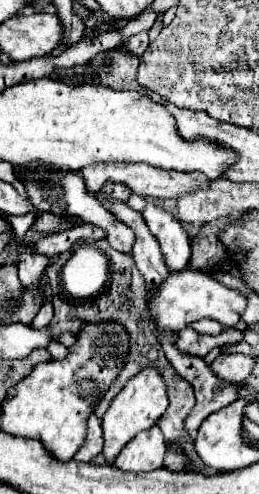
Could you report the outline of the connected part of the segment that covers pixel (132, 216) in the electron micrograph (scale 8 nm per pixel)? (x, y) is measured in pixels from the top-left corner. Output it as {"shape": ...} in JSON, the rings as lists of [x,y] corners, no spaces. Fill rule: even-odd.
{"shape":[[[98,193],[98,199],[104,201],[106,205],[110,205],[110,209],[114,211],[114,217],[122,219],[122,223],[126,223],[134,231],[136,243],[134,243],[132,259],[146,279],[146,289],[150,291],[150,287],[158,287],[158,283],[162,283],[162,279],[166,279],[168,267],[164,265],[160,245],[152,237],[150,229],[146,227],[144,217],[138,211],[130,209],[126,203],[120,203],[114,199],[104,199],[102,193]]]}

